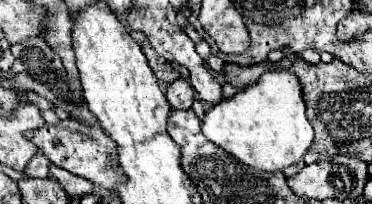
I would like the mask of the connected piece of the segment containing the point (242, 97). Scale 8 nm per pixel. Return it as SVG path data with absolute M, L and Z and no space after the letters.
M280 68L264 72L258 84L250 84L232 98L210 106L202 118L202 134L236 160L266 172L300 162L314 140L314 128L306 118L300 80L296 80L294 72Z

